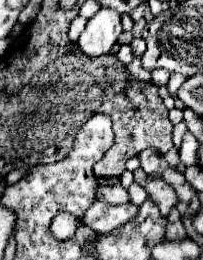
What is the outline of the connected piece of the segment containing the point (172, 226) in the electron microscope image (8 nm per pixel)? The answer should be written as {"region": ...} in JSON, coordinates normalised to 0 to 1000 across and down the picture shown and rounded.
{"region":[[[852,804],[842,819],[833,819],[833,835],[823,835],[823,896],[813,896],[813,912],[833,919],[833,927],[901,927],[901,919],[921,919],[921,896],[911,896],[911,873],[901,873],[901,850],[892,850],[892,827],[882,827],[882,812],[872,804]]]}

